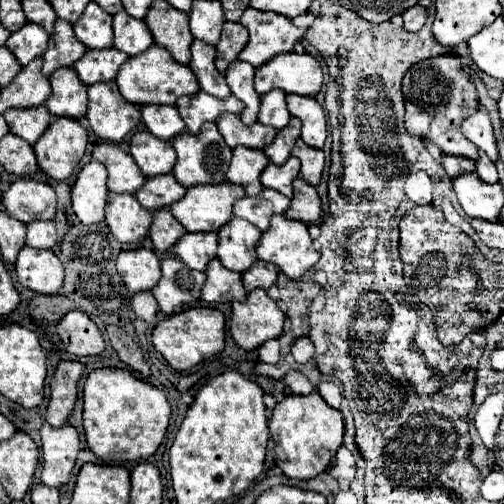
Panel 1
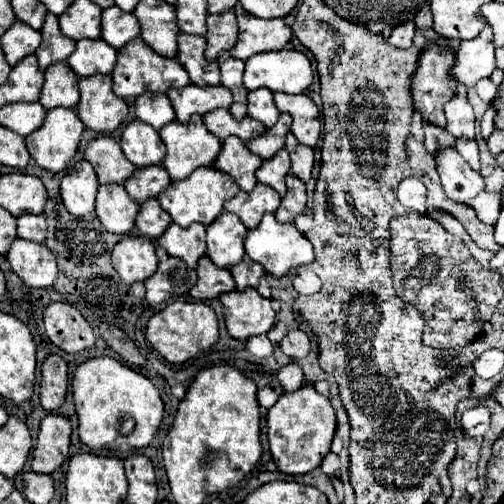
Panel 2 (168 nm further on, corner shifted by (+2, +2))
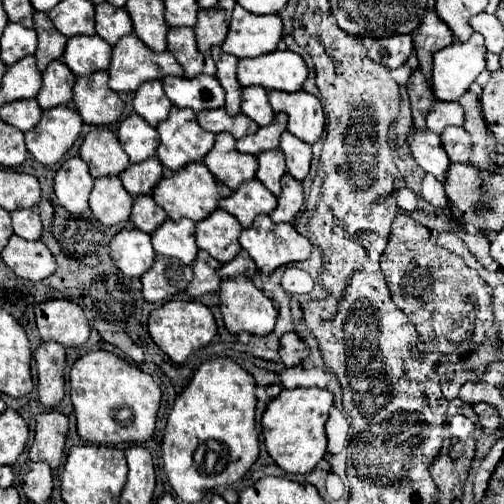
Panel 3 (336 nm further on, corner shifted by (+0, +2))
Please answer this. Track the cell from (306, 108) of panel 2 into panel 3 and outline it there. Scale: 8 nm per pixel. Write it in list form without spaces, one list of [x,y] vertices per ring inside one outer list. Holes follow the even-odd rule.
[[[270,90],[268,102],[274,112],[288,114],[288,132],[292,132],[296,138],[314,144],[322,136],[324,112],[316,96],[304,90],[298,92]]]

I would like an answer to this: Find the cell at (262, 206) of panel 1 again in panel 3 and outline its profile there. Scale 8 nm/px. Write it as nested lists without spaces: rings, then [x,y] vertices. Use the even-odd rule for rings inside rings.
[[[248,180],[228,198],[222,198],[218,206],[238,218],[242,228],[250,228],[258,214],[270,214],[276,208],[276,196],[270,194],[260,180]]]

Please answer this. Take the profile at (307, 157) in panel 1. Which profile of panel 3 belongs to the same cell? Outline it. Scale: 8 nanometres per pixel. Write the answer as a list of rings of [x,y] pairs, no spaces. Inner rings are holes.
[[[288,130],[280,136],[280,150],[286,156],[286,170],[290,176],[296,180],[304,180],[308,170],[310,170],[310,160],[312,160],[312,148],[310,144],[298,140],[292,136]]]

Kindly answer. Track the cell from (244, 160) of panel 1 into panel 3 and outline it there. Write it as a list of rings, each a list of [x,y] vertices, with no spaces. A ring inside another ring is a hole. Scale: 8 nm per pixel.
[[[220,132],[216,134],[216,144],[214,148],[204,156],[206,168],[230,190],[238,188],[238,184],[254,178],[254,172],[258,168],[256,156],[252,154],[240,154],[234,148],[236,140],[234,136]]]

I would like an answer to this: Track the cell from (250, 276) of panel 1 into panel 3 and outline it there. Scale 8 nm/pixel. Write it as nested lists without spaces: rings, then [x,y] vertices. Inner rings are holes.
[[[240,250],[234,260],[230,260],[230,262],[226,262],[226,264],[220,266],[218,276],[220,278],[234,278],[234,276],[248,276],[248,278],[252,278],[256,274],[256,270],[258,268],[252,262],[252,258],[248,256],[248,252]]]

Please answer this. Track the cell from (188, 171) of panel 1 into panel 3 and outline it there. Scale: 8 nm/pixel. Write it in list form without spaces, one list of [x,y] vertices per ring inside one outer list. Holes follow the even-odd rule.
[[[172,108],[170,116],[156,126],[160,134],[158,160],[170,172],[180,170],[188,162],[198,162],[214,146],[214,134],[200,128],[194,110]]]

